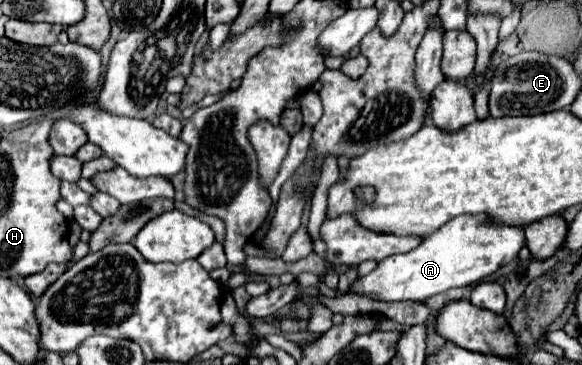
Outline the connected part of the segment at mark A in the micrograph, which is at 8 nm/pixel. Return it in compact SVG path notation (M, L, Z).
M454 217L446 225L442 225L436 233L428 235L422 239L422 243L402 255L392 255L382 259L374 271L370 271L364 277L354 279L350 285L350 293L366 295L376 301L422 301L428 299L436 293L444 293L452 287L466 287L470 283L478 283L484 277L492 275L498 267L510 263L514 257L518 257L518 251L526 243L524 231L520 227L510 227L510 225L492 225L488 223L488 217Z

